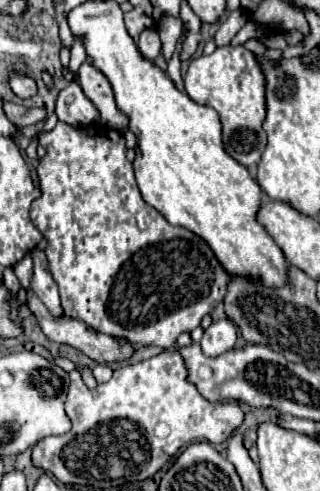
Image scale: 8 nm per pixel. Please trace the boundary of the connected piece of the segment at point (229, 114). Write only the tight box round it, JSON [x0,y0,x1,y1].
[184,47,266,167]

